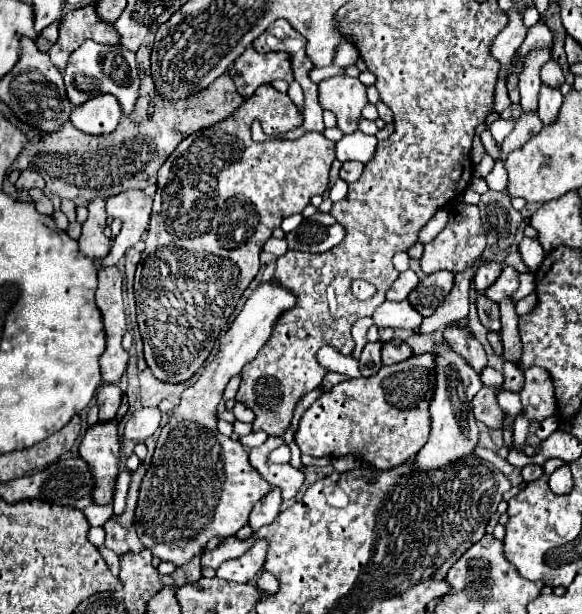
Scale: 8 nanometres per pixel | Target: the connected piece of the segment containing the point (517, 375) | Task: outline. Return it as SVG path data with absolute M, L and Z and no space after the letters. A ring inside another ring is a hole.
M503 361L503 377L505 377L503 379L505 389L509 389L513 393L519 393L523 389L523 373L515 363Z

